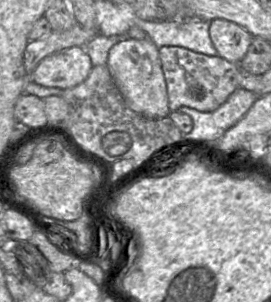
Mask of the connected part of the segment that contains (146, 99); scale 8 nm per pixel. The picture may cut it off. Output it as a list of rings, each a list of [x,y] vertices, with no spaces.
[[[125,39],[109,51],[106,65],[126,105],[136,113],[152,119],[169,116],[167,86],[159,57],[159,48],[147,39]]]

